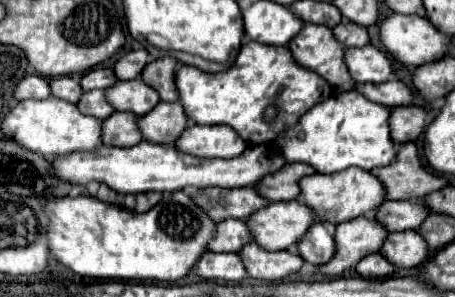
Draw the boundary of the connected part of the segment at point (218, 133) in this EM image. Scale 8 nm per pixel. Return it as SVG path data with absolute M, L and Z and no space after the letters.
M190 124L176 146L198 158L234 158L244 152L246 142L226 126Z

